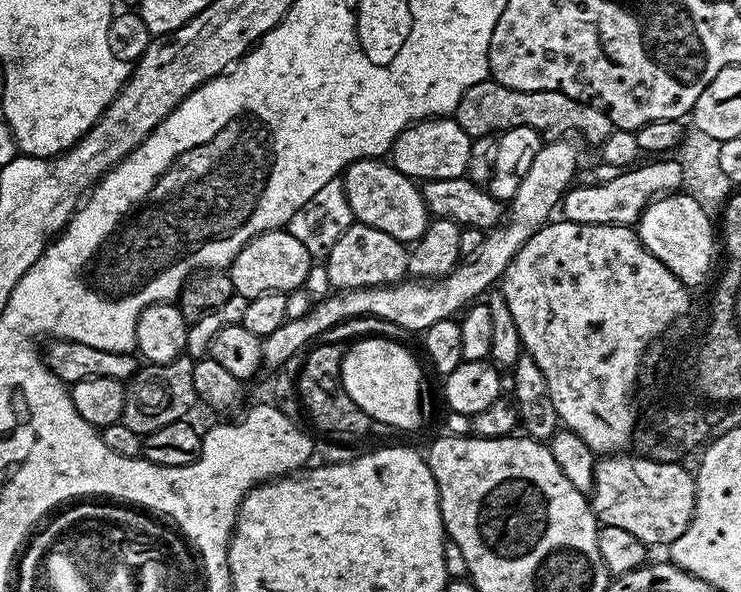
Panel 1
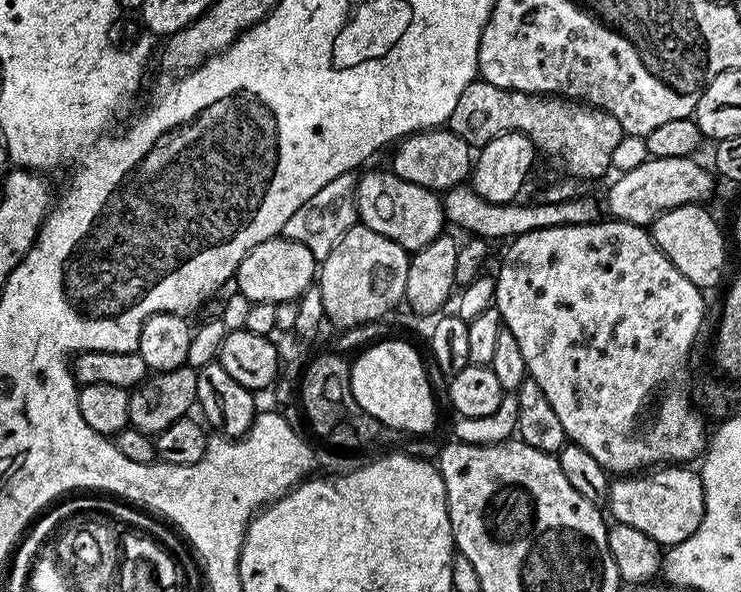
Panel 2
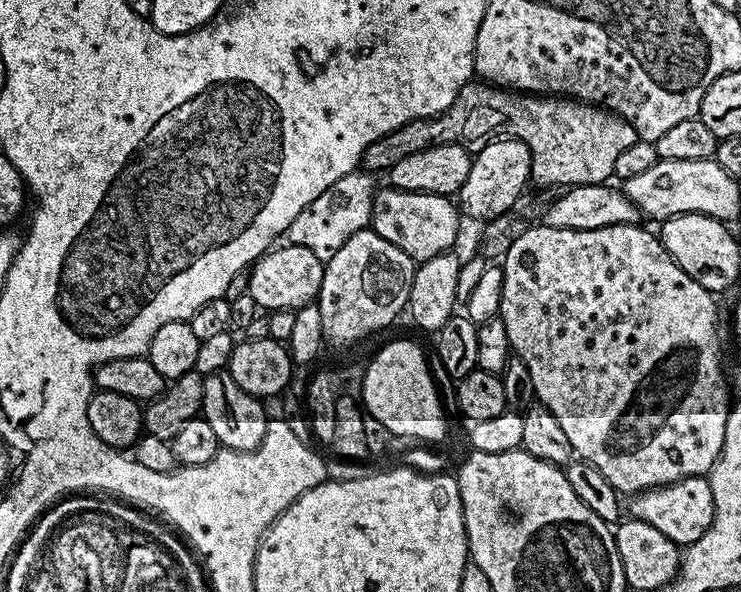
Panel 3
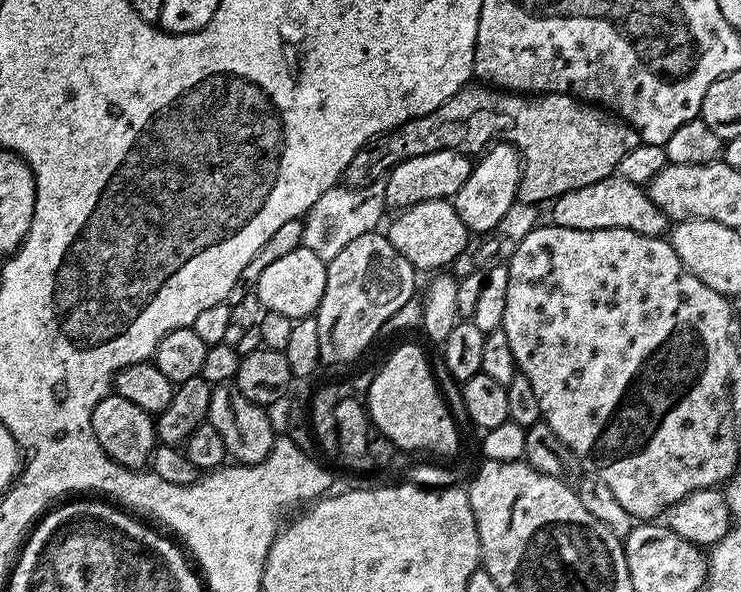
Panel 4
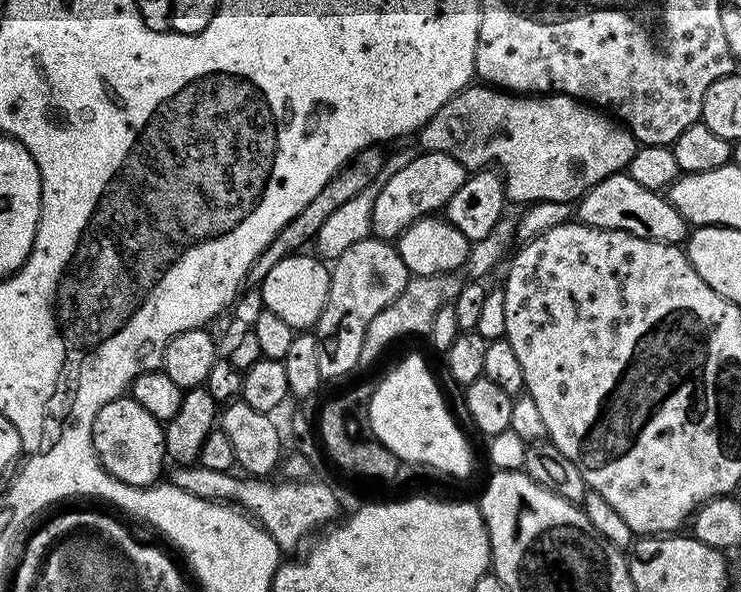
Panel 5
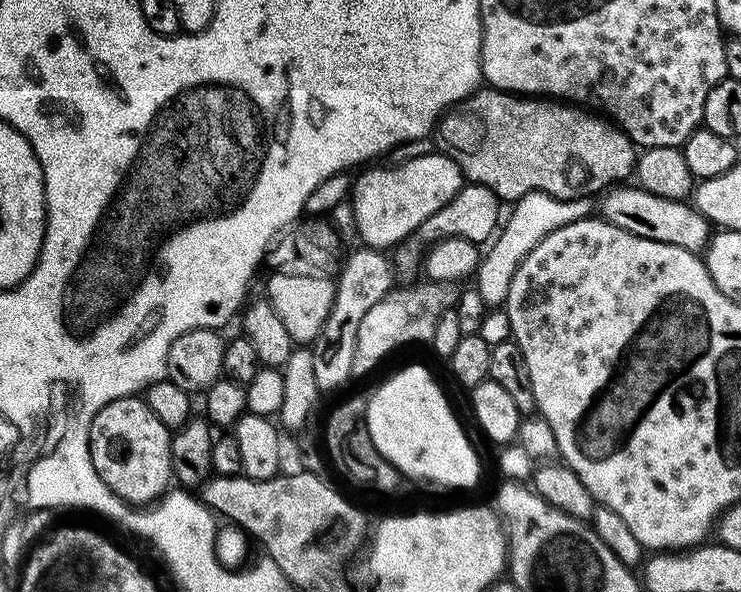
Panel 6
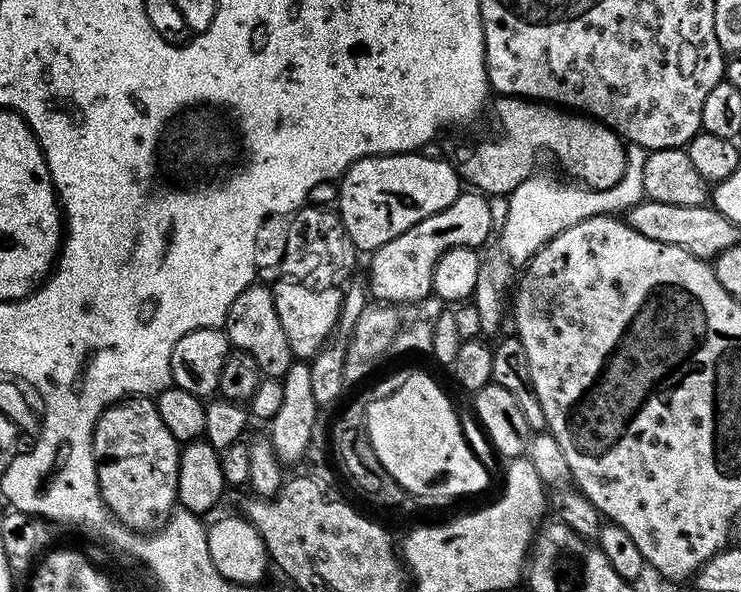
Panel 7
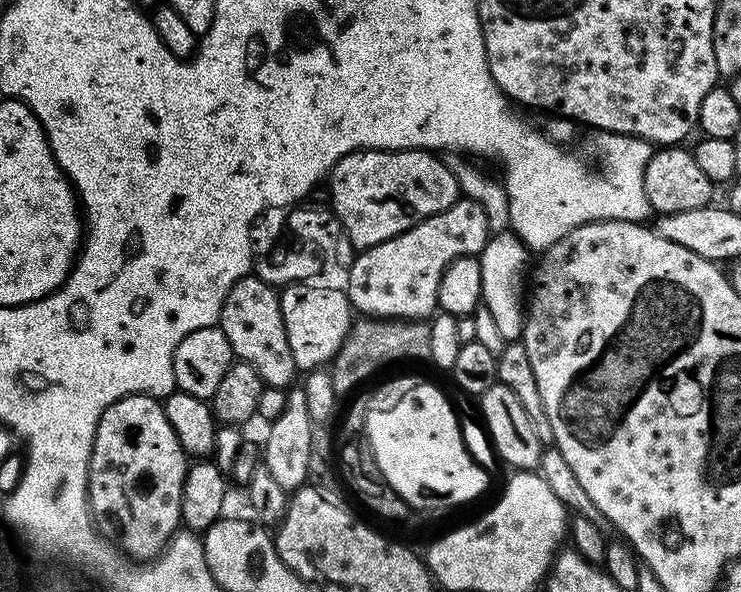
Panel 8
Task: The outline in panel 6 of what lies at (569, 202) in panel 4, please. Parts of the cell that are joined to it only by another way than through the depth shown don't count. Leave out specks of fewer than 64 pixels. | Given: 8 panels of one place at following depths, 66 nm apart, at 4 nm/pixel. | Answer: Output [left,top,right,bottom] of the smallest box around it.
[598,186,713,254]

